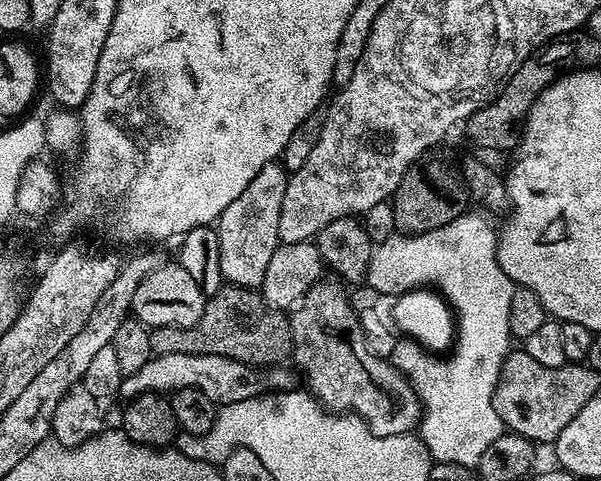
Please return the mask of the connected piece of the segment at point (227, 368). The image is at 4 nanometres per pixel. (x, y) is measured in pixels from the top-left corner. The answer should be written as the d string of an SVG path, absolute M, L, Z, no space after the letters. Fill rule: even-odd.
M158 354L151 358L138 372L125 374L120 381L119 397L131 400L141 394L163 394L180 389L198 389L217 407L246 401L269 392L283 392L297 389L298 374L295 369L287 370L287 365L271 365L267 368L247 366L226 356L213 354Z

